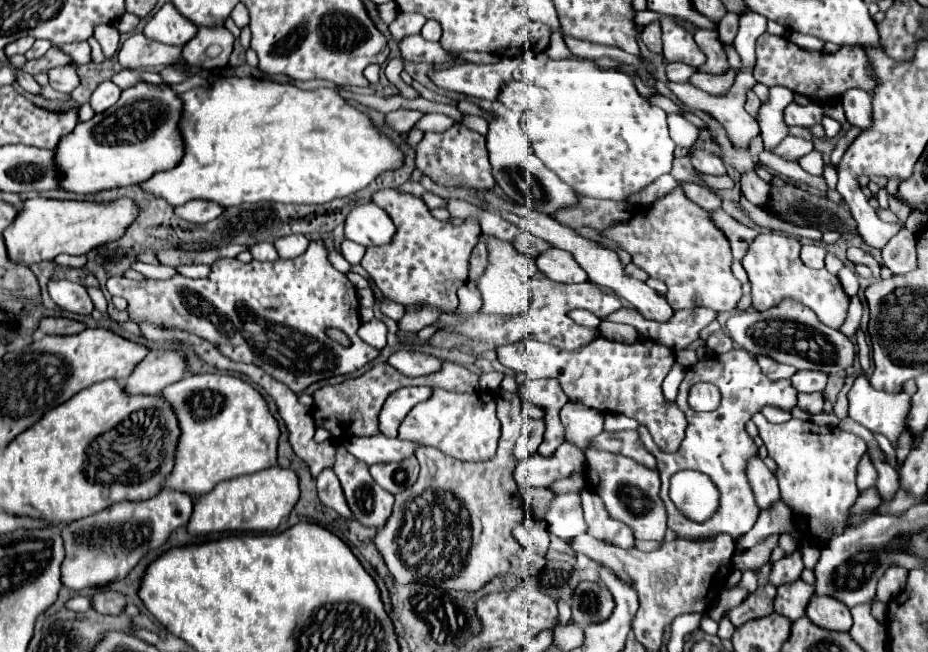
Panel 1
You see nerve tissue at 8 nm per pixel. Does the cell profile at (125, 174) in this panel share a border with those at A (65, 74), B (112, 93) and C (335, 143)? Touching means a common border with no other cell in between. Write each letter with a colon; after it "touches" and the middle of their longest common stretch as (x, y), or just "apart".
A: apart
B: touches (113, 104)
C: touches (180, 140)

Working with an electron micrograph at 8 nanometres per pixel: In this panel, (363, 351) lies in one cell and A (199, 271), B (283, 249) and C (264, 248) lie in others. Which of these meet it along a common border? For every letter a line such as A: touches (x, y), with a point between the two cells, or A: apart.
A: touches (196, 278)
B: touches (298, 255)
C: touches (265, 260)

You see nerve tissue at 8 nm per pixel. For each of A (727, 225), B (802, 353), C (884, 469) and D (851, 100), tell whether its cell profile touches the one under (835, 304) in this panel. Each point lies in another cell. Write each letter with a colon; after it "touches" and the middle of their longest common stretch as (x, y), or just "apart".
A: touches (749, 244)
B: touches (803, 305)
C: apart
D: apart

